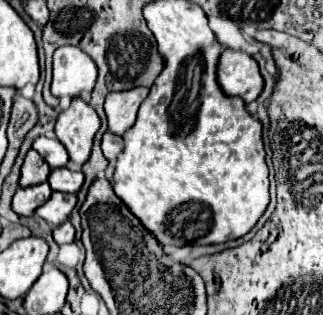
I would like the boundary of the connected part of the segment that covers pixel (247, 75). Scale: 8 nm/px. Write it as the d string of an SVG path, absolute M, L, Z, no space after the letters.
M224 49L218 61L218 83L226 95L238 95L246 103L258 99L264 89L258 63L244 51Z

